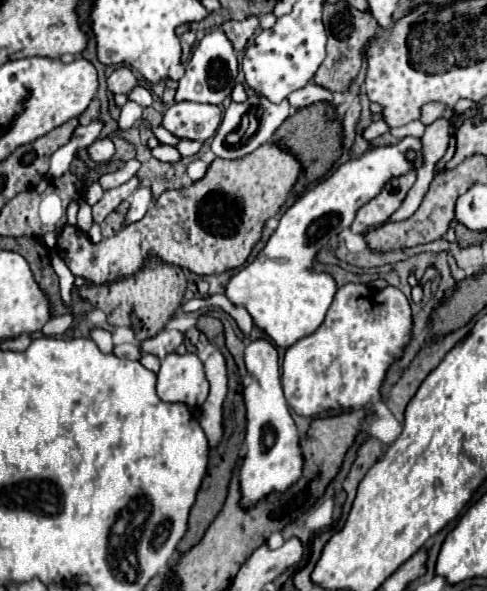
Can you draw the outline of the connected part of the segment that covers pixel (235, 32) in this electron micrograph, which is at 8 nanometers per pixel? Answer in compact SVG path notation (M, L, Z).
M247 17L243 21L225 21L221 25L221 31L233 43L235 51L241 51L241 49L245 49L247 41L251 39L251 35L255 33L257 27L259 27L259 19L257 17Z

